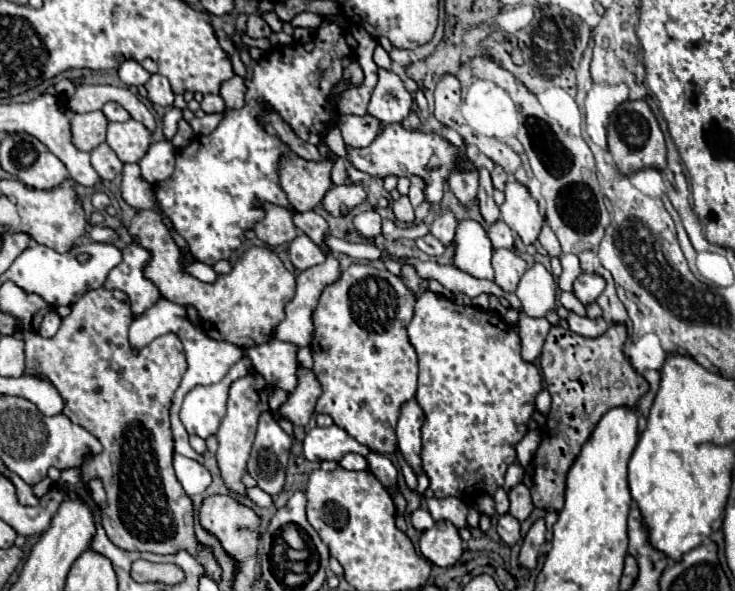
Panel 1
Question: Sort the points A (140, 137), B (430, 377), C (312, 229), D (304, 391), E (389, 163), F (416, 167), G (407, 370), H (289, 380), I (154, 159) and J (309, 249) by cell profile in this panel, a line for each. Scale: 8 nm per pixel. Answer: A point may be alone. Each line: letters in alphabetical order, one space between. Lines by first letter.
A
B
C
D
E F
G
H
I
J

